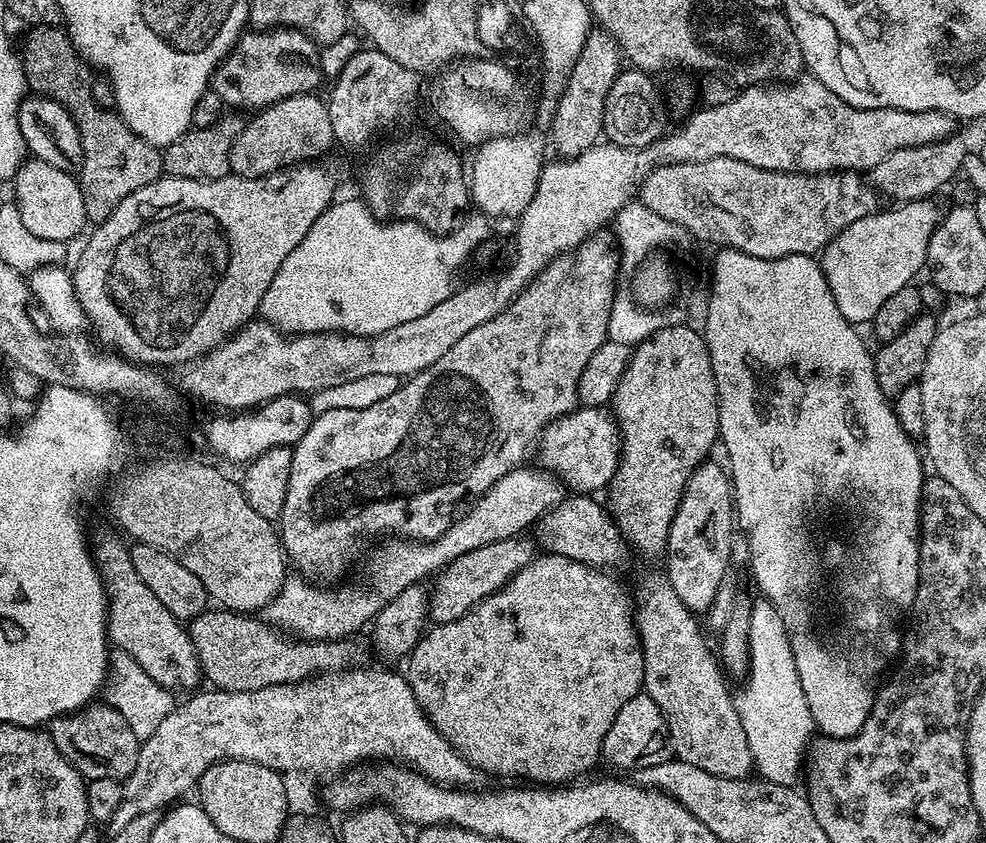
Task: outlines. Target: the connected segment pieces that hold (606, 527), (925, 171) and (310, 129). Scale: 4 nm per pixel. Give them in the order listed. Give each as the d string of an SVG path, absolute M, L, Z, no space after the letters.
M568 494L557 508L552 509L542 521L548 535L549 553L582 562L588 568L616 570L630 553L630 545L620 532L615 519L602 505L588 494Z
M960 134L930 142L924 146L910 146L906 150L894 150L890 158L878 162L870 173L870 183L877 193L885 192L893 196L893 201L907 202L909 200L927 200L935 197L939 188L947 189L958 173L964 167L964 160L970 154L970 148L964 145Z
M303 92L302 94L294 94L290 98L282 98L278 102L274 102L268 108L259 109L255 113L256 116L253 120L249 119L244 125L242 134L238 134L238 138L232 144L232 149L230 150L230 166L232 167L231 175L234 176L268 176L272 172L277 172L283 168L290 168L294 164L303 164L305 162L316 162L321 159L320 155L327 150L328 147L333 147L334 144L334 130L330 130L330 114L328 113L328 105L323 99L319 100L319 95L313 94L311 92Z

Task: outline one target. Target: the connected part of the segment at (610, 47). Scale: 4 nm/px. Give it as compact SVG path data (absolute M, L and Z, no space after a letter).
M592 30L586 38L564 92L555 101L556 110L550 127L555 155L560 158L577 156L601 143L604 136L604 111L610 86L622 71L622 49L610 33Z

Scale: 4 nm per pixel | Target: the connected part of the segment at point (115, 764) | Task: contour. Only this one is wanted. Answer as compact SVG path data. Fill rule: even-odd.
M93 702L78 712L55 716L50 722L50 735L54 746L58 746L58 754L73 764L85 781L94 778L127 780L138 762L142 743L134 736L122 714L107 702Z

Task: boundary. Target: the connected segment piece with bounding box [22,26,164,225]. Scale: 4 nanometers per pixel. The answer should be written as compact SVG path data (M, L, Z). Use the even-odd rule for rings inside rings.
M36 26L24 40L24 52L22 48L22 59L24 61L25 82L37 96L45 96L58 106L62 106L70 114L74 126L80 135L82 142L82 166L78 173L80 189L82 190L82 202L84 203L84 215L93 225L98 225L134 190L142 190L142 186L150 186L155 180L159 180L164 172L164 161L161 149L155 148L150 142L138 138L134 130L122 119L119 112L111 108L103 108L95 103L91 96L91 84L94 77L93 69L87 60L80 55L80 51L72 45L67 31L60 26Z

